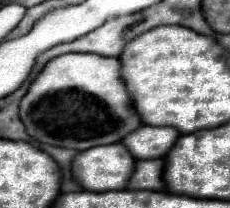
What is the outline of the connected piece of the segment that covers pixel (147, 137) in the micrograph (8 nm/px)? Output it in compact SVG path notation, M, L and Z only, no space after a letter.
M141 126L139 130L131 132L127 138L123 138L123 144L129 146L129 152L135 160L147 160L147 158L165 158L167 152L175 146L181 132L171 126Z

